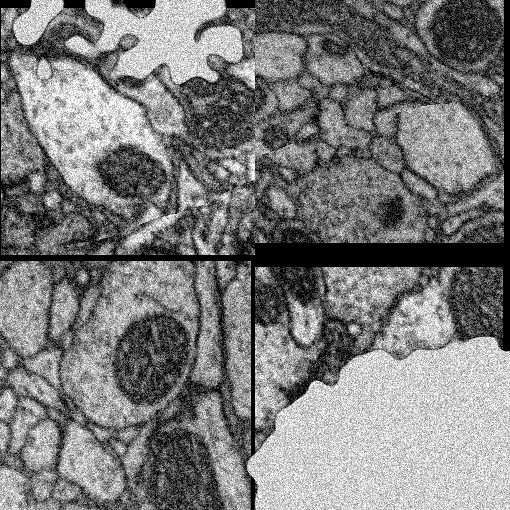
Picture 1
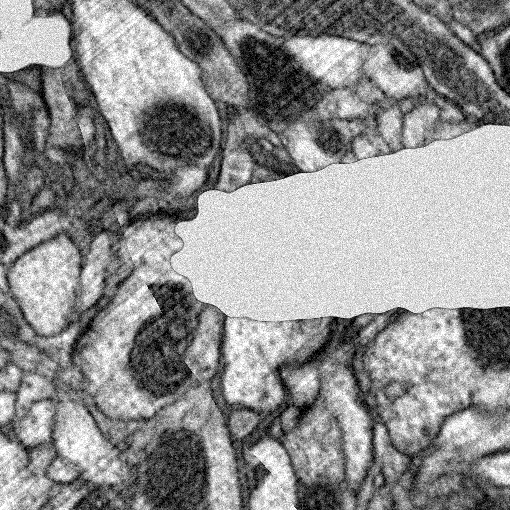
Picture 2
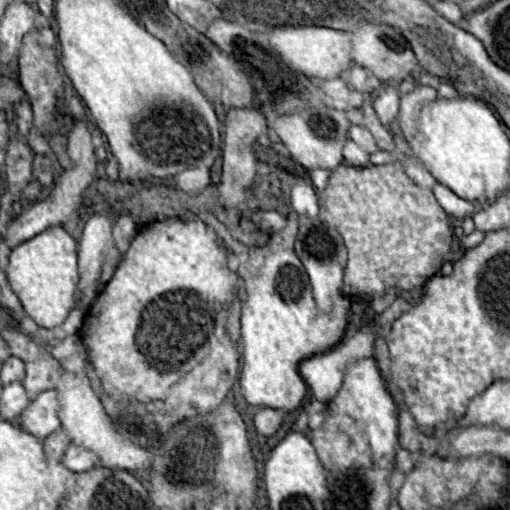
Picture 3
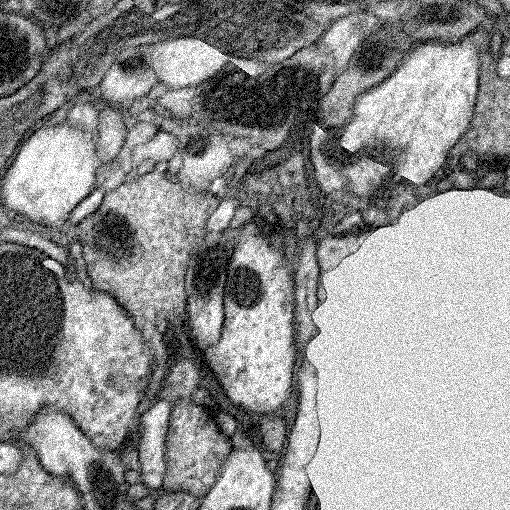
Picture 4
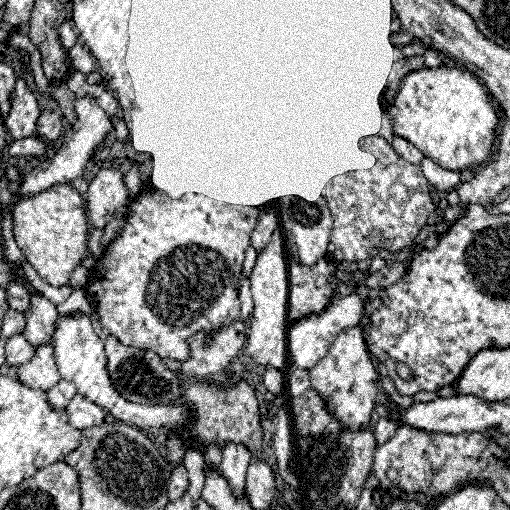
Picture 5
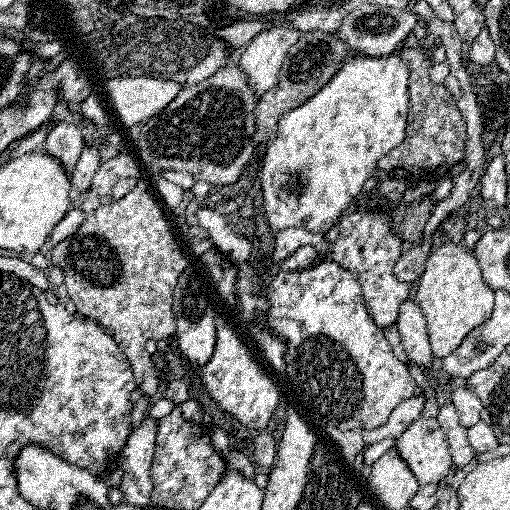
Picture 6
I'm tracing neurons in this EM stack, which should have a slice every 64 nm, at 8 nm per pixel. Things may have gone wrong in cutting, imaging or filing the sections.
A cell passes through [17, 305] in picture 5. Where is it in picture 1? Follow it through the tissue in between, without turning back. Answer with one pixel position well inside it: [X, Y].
[27, 386]

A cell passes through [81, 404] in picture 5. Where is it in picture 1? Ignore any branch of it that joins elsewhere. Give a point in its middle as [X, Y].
[64, 491]

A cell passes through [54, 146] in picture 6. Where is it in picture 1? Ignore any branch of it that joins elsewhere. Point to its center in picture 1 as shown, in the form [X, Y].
[389, 96]

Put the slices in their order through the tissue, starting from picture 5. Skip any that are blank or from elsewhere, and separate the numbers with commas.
5, 3, 2, 1, 4, 6

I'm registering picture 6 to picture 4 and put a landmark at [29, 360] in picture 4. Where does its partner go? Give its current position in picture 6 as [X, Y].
[8, 386]

